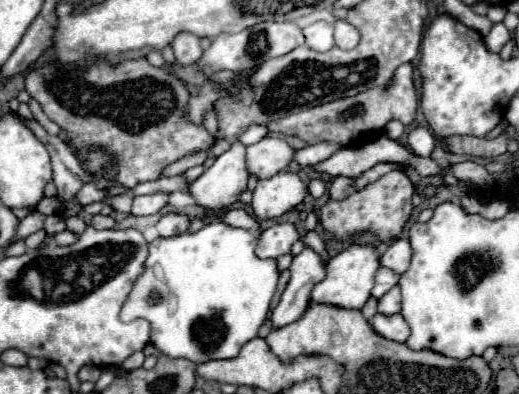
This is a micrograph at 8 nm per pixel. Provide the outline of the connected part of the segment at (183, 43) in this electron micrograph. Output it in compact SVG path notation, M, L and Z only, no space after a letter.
M189 32L177 34L171 46L173 46L173 50L175 50L177 64L181 64L181 66L191 66L191 64L195 64L195 62L201 58L201 54L203 54L203 50L201 50L201 46L199 46L199 38L193 36L193 34L189 34Z

